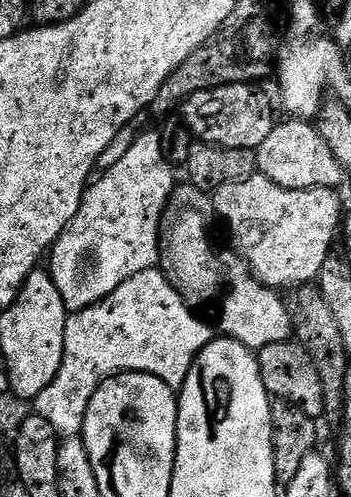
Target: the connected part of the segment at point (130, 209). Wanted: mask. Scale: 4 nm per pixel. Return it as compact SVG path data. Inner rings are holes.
M157 131L146 132L133 137L124 158L87 187L76 218L72 218L48 253L48 271L56 290L60 290L67 313L100 303L122 282L159 263L162 214L176 187L173 171L162 149L161 135Z

